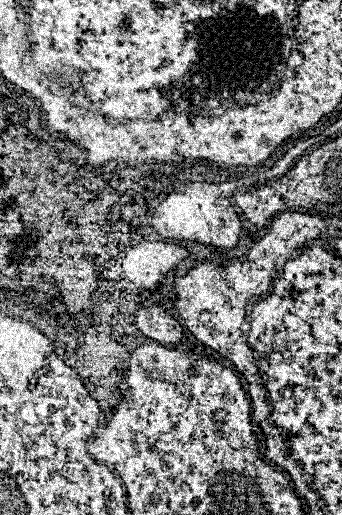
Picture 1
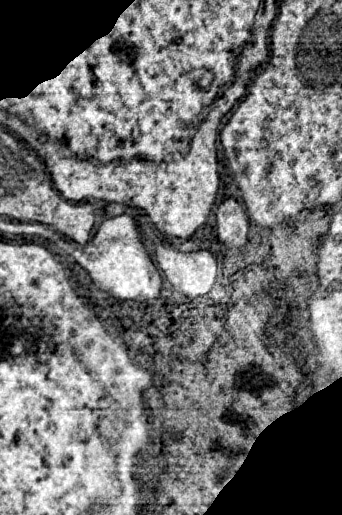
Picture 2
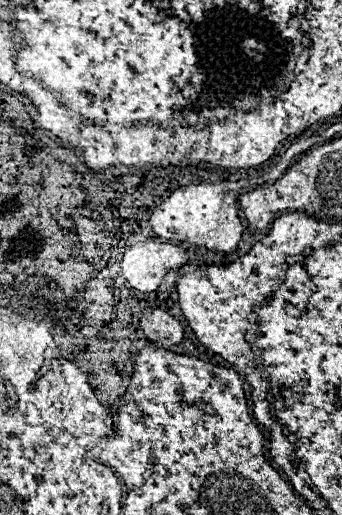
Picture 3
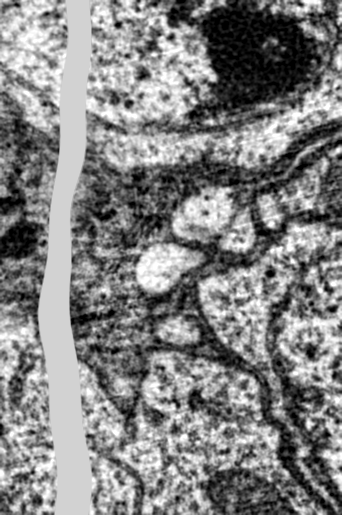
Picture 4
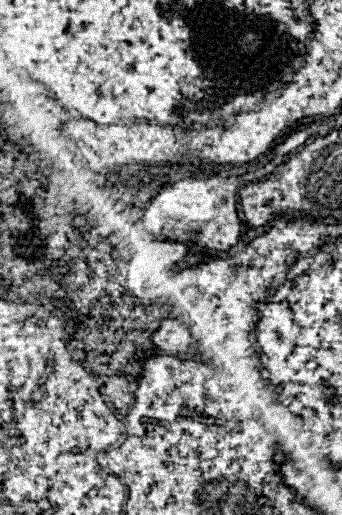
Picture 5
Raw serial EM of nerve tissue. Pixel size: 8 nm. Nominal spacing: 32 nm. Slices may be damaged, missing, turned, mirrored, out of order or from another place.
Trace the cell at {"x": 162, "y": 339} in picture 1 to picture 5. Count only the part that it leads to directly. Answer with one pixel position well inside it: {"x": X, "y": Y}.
{"x": 172, "y": 336}

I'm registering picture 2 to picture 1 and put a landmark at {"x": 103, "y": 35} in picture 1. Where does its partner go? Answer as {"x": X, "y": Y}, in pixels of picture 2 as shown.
{"x": 40, "y": 450}

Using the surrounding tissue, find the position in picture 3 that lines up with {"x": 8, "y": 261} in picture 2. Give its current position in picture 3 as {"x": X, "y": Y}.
{"x": 270, "y": 128}

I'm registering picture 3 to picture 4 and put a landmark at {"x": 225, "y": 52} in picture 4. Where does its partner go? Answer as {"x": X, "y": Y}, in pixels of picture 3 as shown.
{"x": 208, "y": 51}

